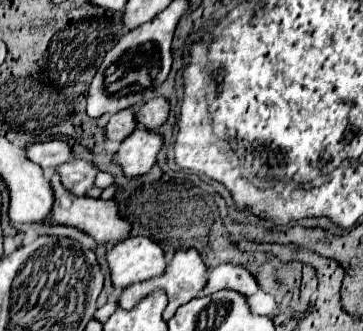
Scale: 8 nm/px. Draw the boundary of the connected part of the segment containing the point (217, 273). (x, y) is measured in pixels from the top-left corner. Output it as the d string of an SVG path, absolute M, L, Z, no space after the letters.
M218 265L210 271L208 275L208 283L202 291L204 295L212 295L220 289L230 289L230 291L238 291L240 295L248 297L250 309L254 315L270 315L276 307L262 307L260 303L260 287L256 283L256 279L240 265Z

